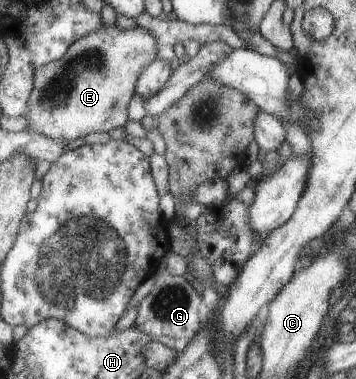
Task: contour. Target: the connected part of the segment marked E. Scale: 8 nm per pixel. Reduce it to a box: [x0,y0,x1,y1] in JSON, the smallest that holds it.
[28,24,158,140]

